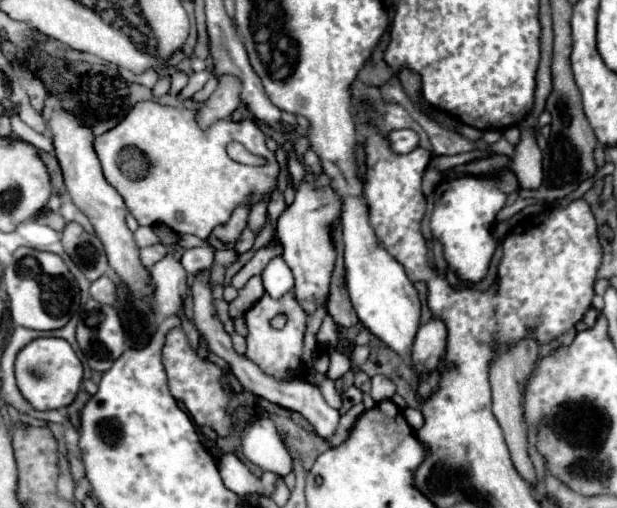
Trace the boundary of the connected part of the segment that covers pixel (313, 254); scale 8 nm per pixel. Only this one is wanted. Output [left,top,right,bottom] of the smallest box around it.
[277,150,339,316]

